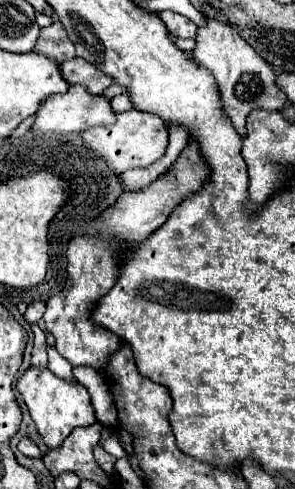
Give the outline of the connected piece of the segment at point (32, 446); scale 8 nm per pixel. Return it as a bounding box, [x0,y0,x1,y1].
[18,437,40,457]

